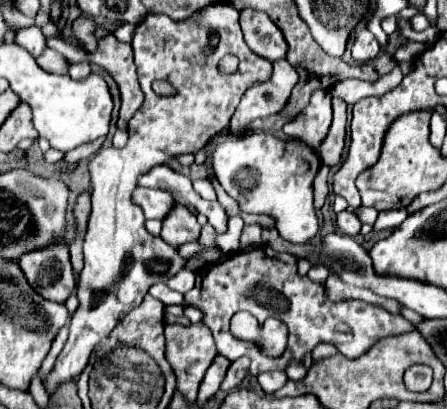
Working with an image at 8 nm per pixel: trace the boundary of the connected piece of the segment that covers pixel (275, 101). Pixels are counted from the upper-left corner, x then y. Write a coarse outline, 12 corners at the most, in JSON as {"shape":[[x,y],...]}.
{"shape":[[275,61],[271,79],[253,85],[231,119],[243,135],[253,119],[283,109],[299,75]]}

